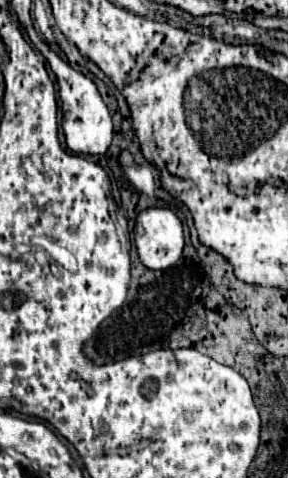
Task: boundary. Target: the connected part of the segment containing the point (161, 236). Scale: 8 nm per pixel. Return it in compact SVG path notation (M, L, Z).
M145 209L137 215L135 245L147 269L169 269L183 253L183 225L171 209Z

